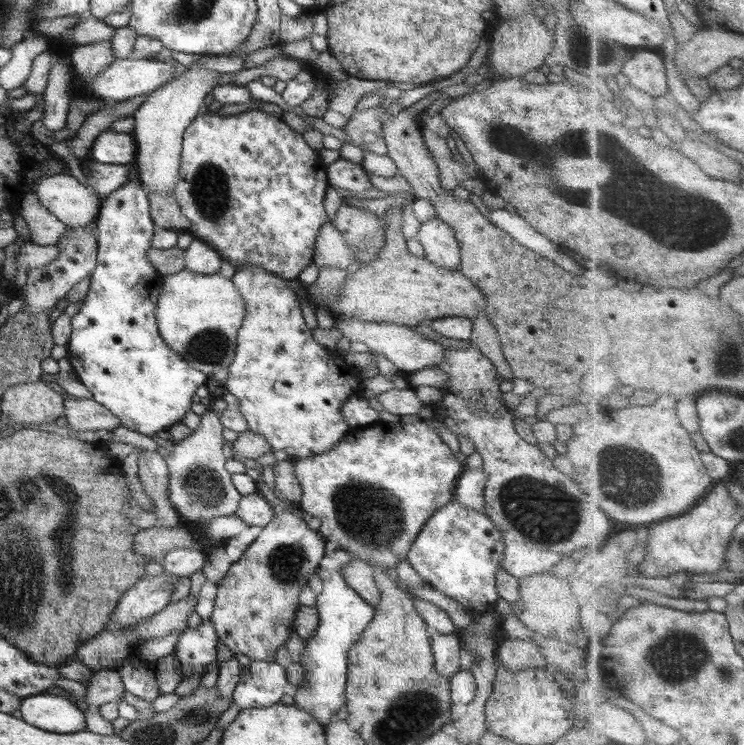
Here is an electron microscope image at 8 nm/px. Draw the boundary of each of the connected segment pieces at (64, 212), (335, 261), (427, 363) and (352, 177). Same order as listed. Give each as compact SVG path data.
M53 174L36 182L34 192L40 204L67 227L84 228L94 222L100 210L100 201L73 175Z
M333 223L322 224L322 228L318 230L313 256L319 272L332 268L350 270L350 266L355 263L354 252L356 247L346 242L344 235Z
M338 316L333 318L335 323L333 327L337 328L350 342L363 342L371 353L379 352L386 356L392 364L396 365L398 372L404 372L405 376L416 370L430 368L444 360L444 346L417 332L412 326L386 324L386 322L364 322L358 318L338 318Z
M340 158L332 164L327 165L326 174L328 182L340 190L352 192L350 200L366 200L366 192L372 190L371 176L361 166L350 160Z

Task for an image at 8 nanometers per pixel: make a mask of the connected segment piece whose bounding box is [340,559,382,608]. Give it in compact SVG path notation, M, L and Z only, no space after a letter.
M354 559L342 566L342 577L346 584L353 588L365 602L376 608L380 605L380 589L372 575L372 565L360 559Z

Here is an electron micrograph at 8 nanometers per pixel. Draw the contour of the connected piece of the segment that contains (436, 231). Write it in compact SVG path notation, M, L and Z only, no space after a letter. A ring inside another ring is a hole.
M432 218L421 224L416 239L422 244L424 256L438 268L459 268L462 264L460 244L454 236L454 228L440 218Z

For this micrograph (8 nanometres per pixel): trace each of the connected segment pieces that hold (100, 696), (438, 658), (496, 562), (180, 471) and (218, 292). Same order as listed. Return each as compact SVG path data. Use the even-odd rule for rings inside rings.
M118 668L95 671L87 684L87 694L84 701L88 706L102 706L103 704L122 700L125 688Z
M432 632L431 648L434 656L434 668L440 676L448 678L461 670L459 654L463 643L459 633Z
M453 500L440 508L416 536L406 559L424 582L446 593L473 616L494 608L500 598L496 575L502 569L504 542L490 517Z
M208 407L200 415L201 424L185 440L175 442L175 449L166 457L169 470L169 500L184 525L202 523L220 516L233 516L243 498L232 485L232 474L224 467L224 437L220 411Z
M188 270L164 275L162 289L158 301L156 301L156 324L162 340L168 344L168 348L178 352L192 368L205 372L212 376L219 369L228 368L235 356L238 329L242 326L246 315L246 304L234 286L232 280L221 276L219 273L212 275L198 275Z

